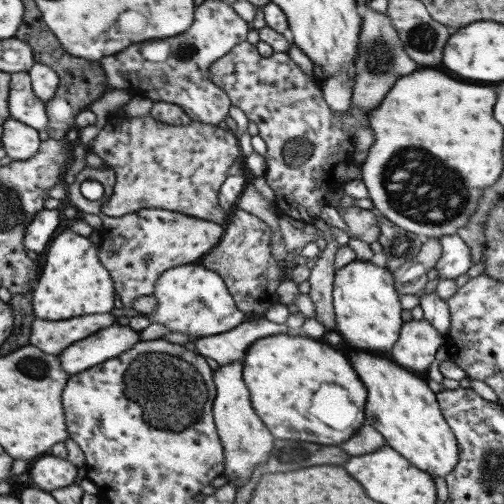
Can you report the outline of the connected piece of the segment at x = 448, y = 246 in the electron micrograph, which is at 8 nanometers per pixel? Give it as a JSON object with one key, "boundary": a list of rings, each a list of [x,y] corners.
{"boundary":[[[446,235],[439,238],[442,245],[442,254],[434,268],[442,279],[455,279],[466,274],[472,265],[471,248],[458,235]]]}

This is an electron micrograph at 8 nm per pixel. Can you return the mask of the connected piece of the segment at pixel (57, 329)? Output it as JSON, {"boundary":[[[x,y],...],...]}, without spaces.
{"boundary":[[[88,314],[72,320],[62,322],[48,322],[48,320],[33,320],[29,344],[41,351],[57,356],[73,342],[78,342],[100,330],[114,324],[116,316],[112,314]]]}

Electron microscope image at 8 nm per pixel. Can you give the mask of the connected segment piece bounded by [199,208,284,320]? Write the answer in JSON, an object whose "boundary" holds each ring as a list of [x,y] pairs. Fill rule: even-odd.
{"boundary":[[[237,208],[228,215],[224,227],[220,242],[199,263],[224,279],[236,306],[248,320],[263,318],[268,308],[281,303],[276,290],[284,276],[271,253],[271,228],[260,218]]]}

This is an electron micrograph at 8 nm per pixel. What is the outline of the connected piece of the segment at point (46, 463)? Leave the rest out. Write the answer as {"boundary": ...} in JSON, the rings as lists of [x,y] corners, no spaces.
{"boundary":[[[42,456],[34,462],[30,474],[34,484],[43,491],[52,491],[75,484],[78,468],[71,461],[56,456]]]}

